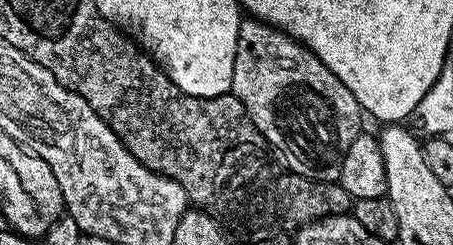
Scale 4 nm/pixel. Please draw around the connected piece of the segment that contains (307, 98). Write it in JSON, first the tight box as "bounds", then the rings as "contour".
{"bounds":[231,16,363,182],"contour":[[[252,16],[242,17],[231,84],[231,93],[240,100],[255,128],[259,128],[261,135],[280,155],[288,169],[304,178],[314,178],[316,182],[335,182],[340,179],[343,156],[347,156],[347,148],[351,148],[358,134],[362,133],[363,111],[347,84],[343,84],[343,80],[339,80],[339,76],[335,76],[335,72],[331,72],[331,68],[327,68],[327,64],[323,64],[315,52],[276,26],[268,26]]]}

